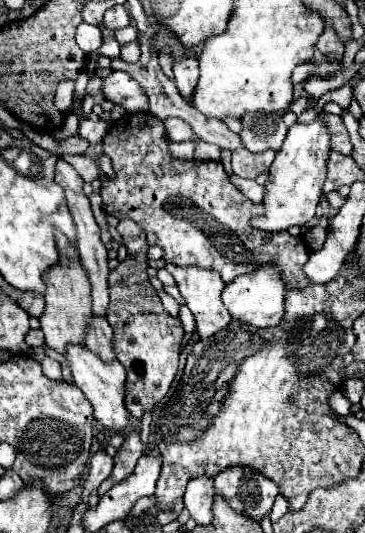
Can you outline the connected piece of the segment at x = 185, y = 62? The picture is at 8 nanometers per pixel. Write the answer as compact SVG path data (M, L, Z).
M184 53L180 59L174 61L174 81L178 85L178 91L186 95L190 101L194 93L194 85L198 81L198 61L194 55Z

